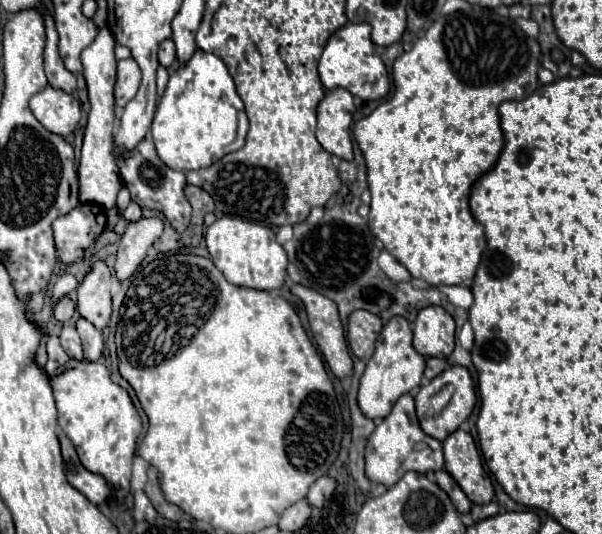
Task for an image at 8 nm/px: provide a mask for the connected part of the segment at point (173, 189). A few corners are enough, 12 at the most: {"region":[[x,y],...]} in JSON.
{"region":[[152,139],[118,159],[134,203],[188,227],[186,175],[160,161]]}

